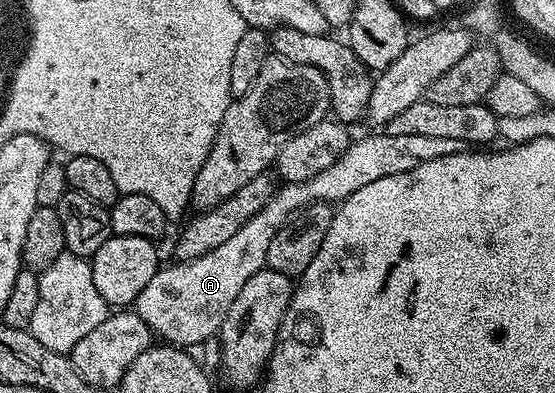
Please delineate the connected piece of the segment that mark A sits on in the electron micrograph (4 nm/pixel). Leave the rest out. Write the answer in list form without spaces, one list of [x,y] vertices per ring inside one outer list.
[[[369,132],[366,138],[350,141],[349,147],[331,164],[331,168],[323,168],[319,176],[311,176],[311,180],[287,182],[278,185],[273,191],[271,200],[235,236],[229,237],[219,248],[207,252],[207,256],[199,256],[190,262],[178,261],[177,266],[162,265],[151,276],[147,288],[139,292],[135,303],[135,312],[149,325],[150,331],[157,334],[162,343],[182,348],[194,348],[200,342],[216,335],[221,329],[223,320],[227,320],[227,312],[231,304],[235,304],[235,296],[239,296],[243,284],[255,276],[255,272],[266,269],[267,248],[271,248],[271,240],[289,219],[313,202],[340,204],[347,196],[359,192],[367,184],[375,180],[383,180],[383,176],[399,176],[399,172],[411,172],[411,168],[419,168],[419,164],[427,164],[427,160],[439,160],[443,156],[457,154],[463,149],[459,140],[447,140],[440,136],[391,136],[384,132]]]

